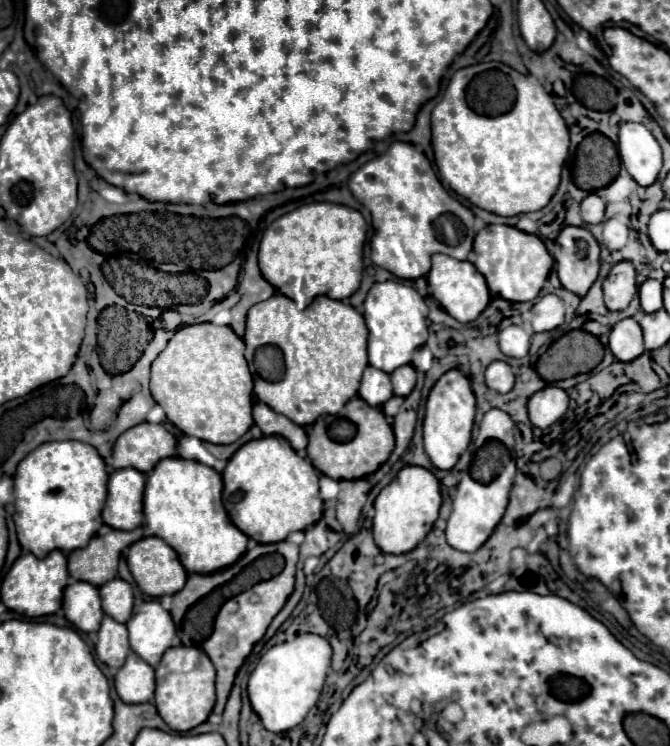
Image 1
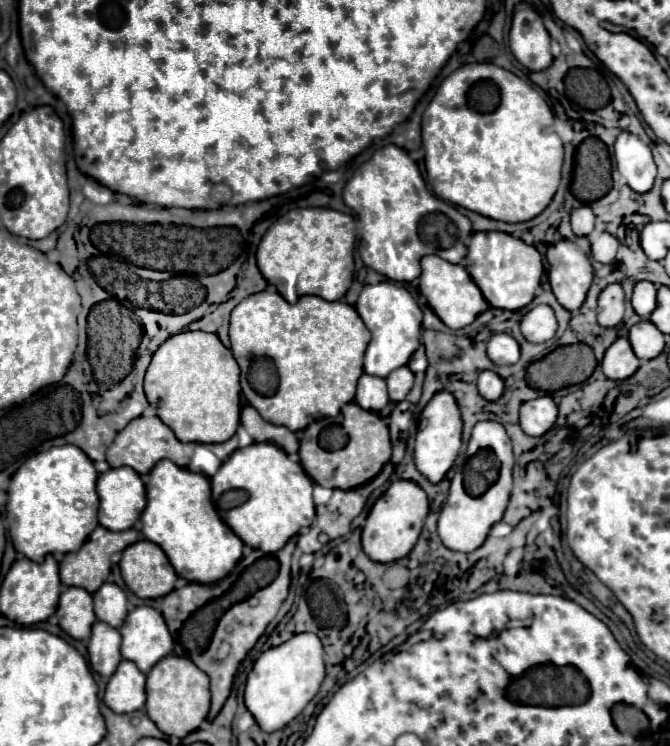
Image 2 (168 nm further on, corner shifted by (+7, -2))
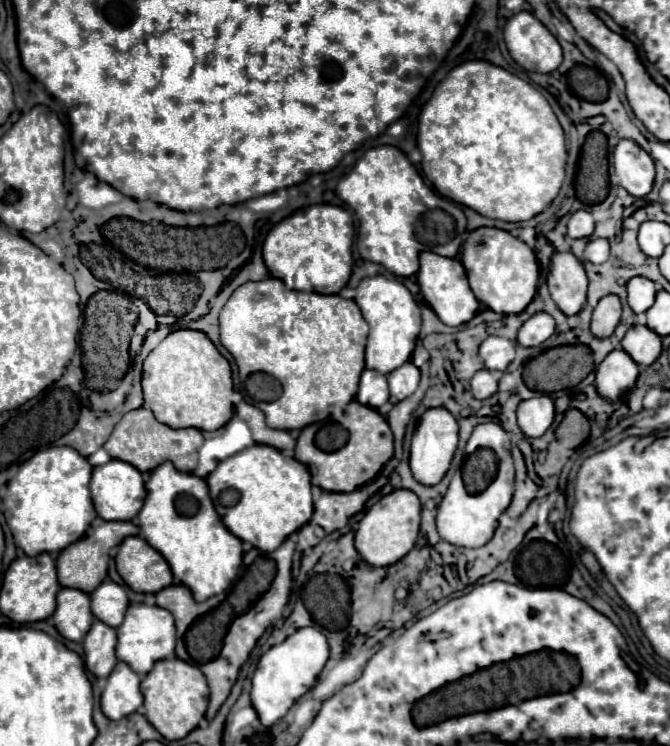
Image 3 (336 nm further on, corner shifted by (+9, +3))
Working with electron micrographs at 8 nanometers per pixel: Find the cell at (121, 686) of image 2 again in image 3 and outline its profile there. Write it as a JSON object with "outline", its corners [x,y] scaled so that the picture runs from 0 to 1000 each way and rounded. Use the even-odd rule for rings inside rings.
{"outline":[[[175,887],[160,909],[160,920],[151,930],[154,957],[166,965],[187,962],[199,957],[213,944],[213,930],[207,925],[210,909],[187,887]]]}

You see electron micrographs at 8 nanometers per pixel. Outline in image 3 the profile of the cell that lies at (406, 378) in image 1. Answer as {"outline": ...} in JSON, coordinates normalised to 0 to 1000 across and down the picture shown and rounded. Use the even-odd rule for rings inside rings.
{"outline":[[[604,485],[584,501],[578,501],[581,523],[584,523],[584,539],[599,539],[601,534],[613,531],[622,523],[625,515],[625,493],[616,491],[613,485]]]}

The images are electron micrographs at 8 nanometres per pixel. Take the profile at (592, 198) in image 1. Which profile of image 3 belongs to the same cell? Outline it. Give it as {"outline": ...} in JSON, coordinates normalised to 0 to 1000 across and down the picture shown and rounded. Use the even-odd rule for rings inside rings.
{"outline":[[[861,282],[858,287],[852,287],[846,306],[849,306],[852,319],[876,319],[885,314],[888,295],[879,282]]]}

